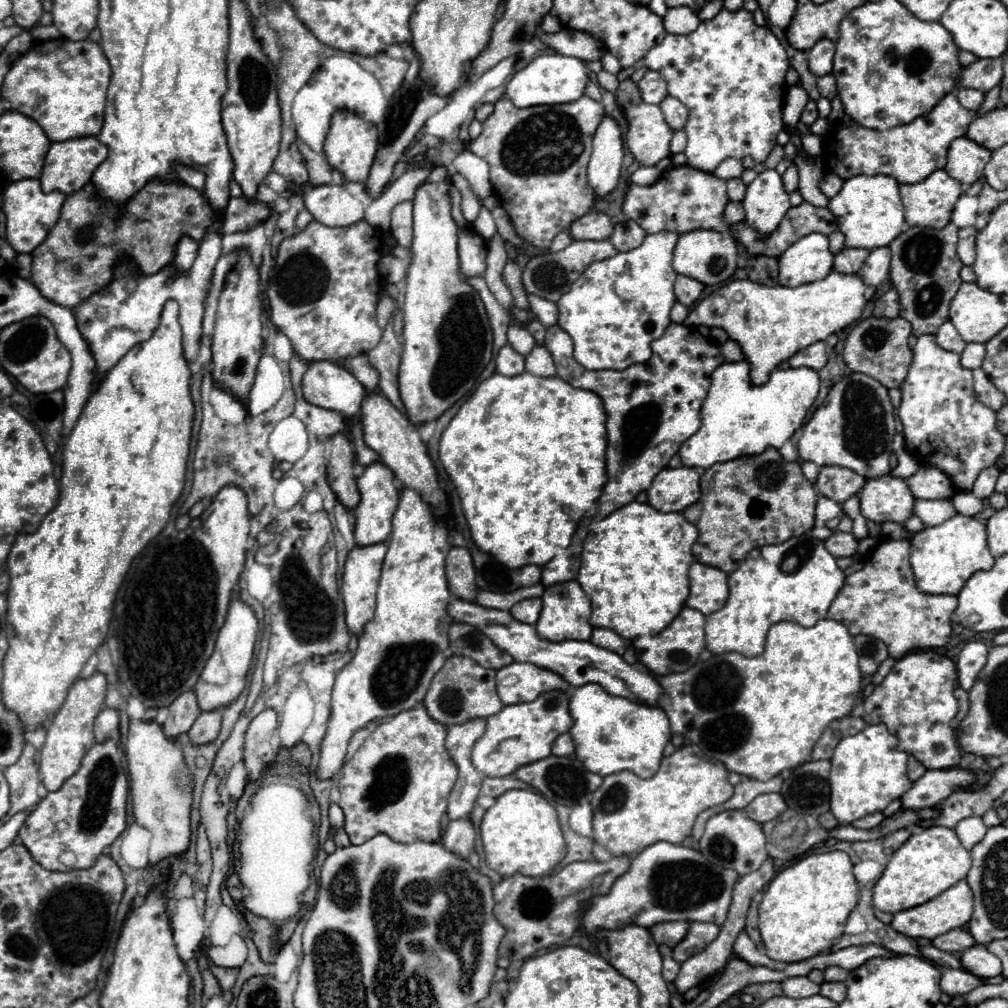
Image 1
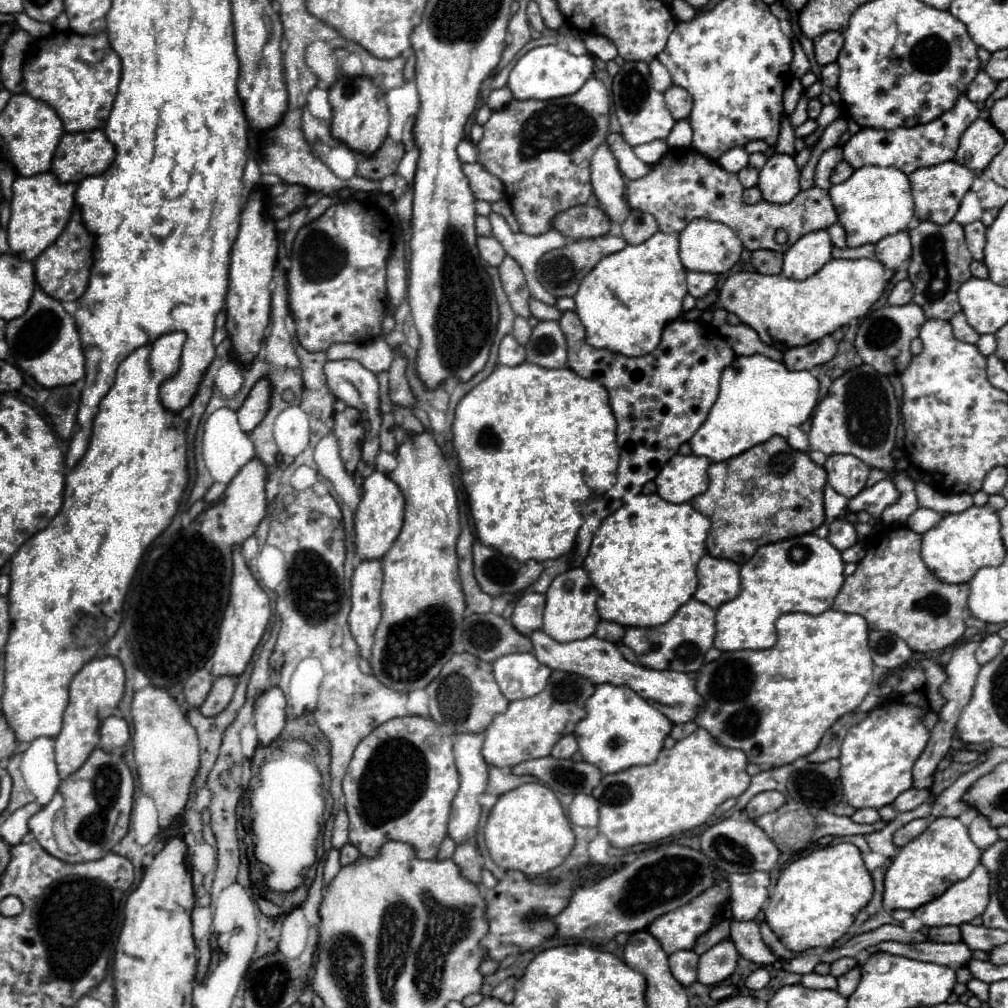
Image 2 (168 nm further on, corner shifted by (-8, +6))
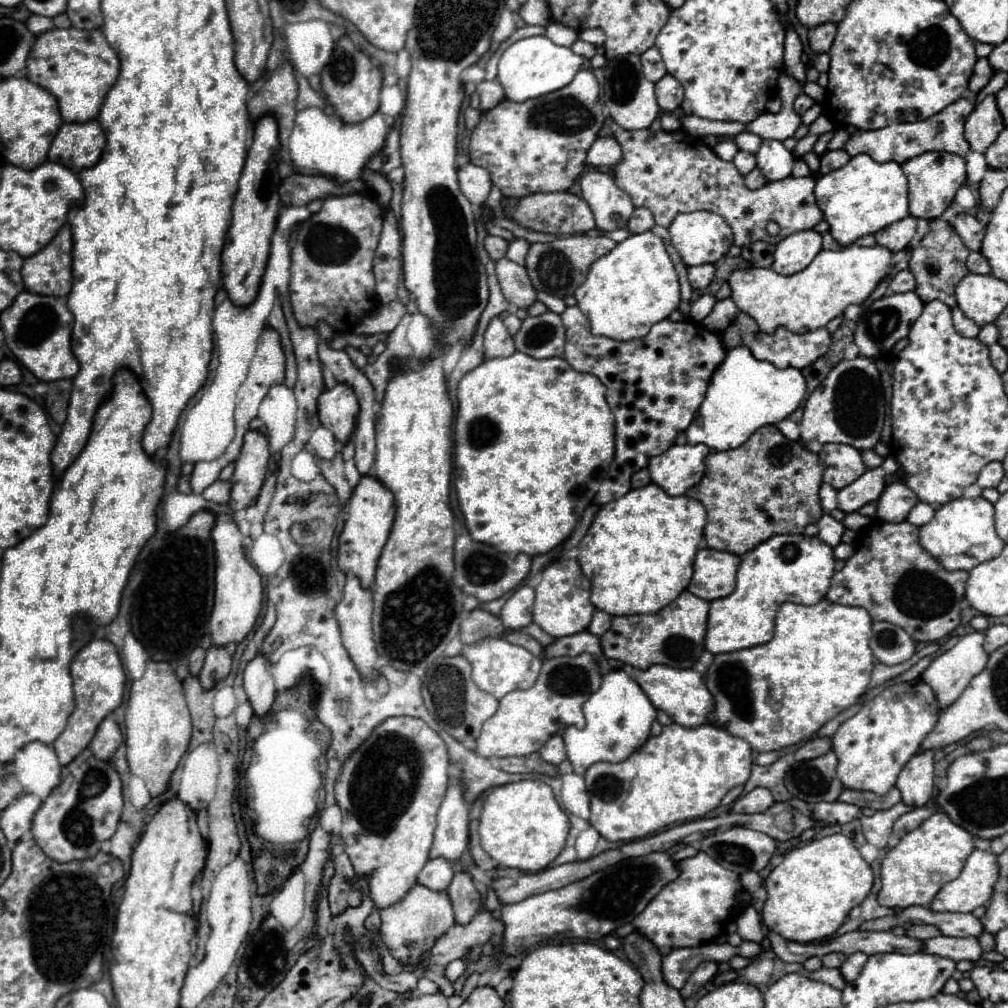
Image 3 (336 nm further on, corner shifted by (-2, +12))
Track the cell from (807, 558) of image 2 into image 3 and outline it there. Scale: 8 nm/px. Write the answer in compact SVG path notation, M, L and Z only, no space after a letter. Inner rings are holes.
M786 534L772 536L770 540L758 544L742 556L736 590L726 598L710 602L706 650L712 654L722 654L766 644L774 636L776 602L794 602L806 606L816 604L826 596L832 574L832 548L828 544L822 544L818 536L808 538L802 534Z

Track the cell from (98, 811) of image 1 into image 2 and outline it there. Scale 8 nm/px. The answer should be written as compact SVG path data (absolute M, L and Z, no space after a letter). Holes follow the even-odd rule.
M96 748L78 772L62 780L50 804L46 804L40 812L36 812L30 818L30 832L48 854L64 862L100 860L112 850L114 844L120 842L118 838L126 834L132 810L132 796L134 796L134 778L124 758L118 754L108 754L102 748ZM60 810L64 812L64 826L68 830L68 836L72 844L78 848L78 854L74 856L62 852L56 844L54 820Z

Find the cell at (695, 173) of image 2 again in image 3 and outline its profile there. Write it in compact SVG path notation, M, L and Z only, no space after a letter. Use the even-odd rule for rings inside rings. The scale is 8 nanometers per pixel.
M612 118L604 122L598 136L614 136L622 148L622 160L612 166L614 182L622 188L634 206L652 210L656 224L668 226L680 212L708 210L720 214L734 230L734 244L746 246L756 240L778 244L786 236L802 230L812 230L820 220L822 212L814 200L814 178L784 178L768 182L758 190L750 190L744 184L744 176L732 162L720 160L714 150L684 130L648 134L648 130L624 130ZM774 220L780 224L780 234L770 236L766 224Z

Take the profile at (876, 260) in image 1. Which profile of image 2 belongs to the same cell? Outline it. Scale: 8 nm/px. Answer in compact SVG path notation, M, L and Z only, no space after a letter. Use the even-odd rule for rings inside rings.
M908 230L882 238L876 244L876 260L882 262L888 270L898 270L910 258L910 238Z

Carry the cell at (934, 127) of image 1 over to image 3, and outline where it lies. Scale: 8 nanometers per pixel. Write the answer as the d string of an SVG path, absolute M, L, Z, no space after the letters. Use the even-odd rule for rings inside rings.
M960 98L954 104L950 104L948 108L944 108L942 112L938 112L932 118L922 120L922 122L912 122L912 124L900 122L900 124L890 124L880 130L858 130L850 136L844 150L850 156L864 152L864 154L872 156L876 162L894 160L898 164L904 164L906 160L920 156L924 152L932 152L932 150L946 150L946 152L952 152L958 156L966 156L970 152L970 144L964 138L964 122L972 110L974 110L974 106L966 98Z

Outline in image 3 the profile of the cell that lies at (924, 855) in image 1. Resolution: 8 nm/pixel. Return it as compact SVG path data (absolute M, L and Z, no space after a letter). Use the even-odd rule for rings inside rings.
M942 811L932 814L922 822L914 832L908 832L900 838L898 846L894 846L882 860L882 890L878 894L880 906L886 908L908 908L908 906L928 906L938 890L954 880L970 852L976 848L988 850L990 840L978 840L970 836L964 828L958 828Z

